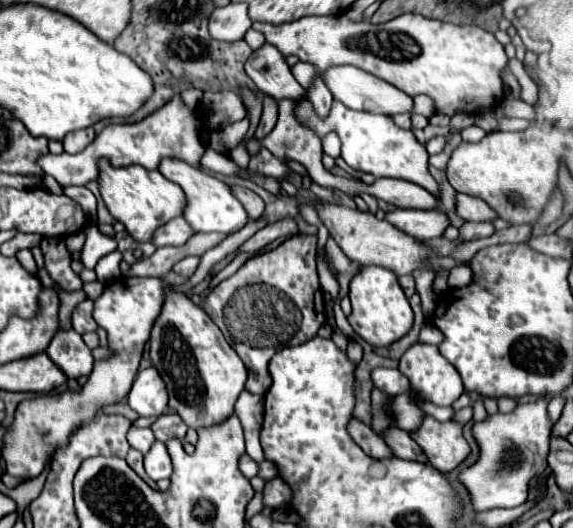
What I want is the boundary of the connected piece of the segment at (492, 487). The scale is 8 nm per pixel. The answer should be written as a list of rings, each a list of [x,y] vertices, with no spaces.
[[[540,399],[534,403],[522,403],[508,415],[502,415],[502,413],[488,415],[486,421],[476,423],[472,427],[472,433],[474,433],[476,441],[480,443],[480,459],[472,467],[468,467],[460,473],[460,481],[470,491],[474,509],[486,511],[486,509],[494,509],[494,507],[518,507],[518,505],[522,505],[528,497],[530,481],[548,467],[546,457],[550,451],[550,433],[552,433],[552,421],[548,415],[548,401]]]

